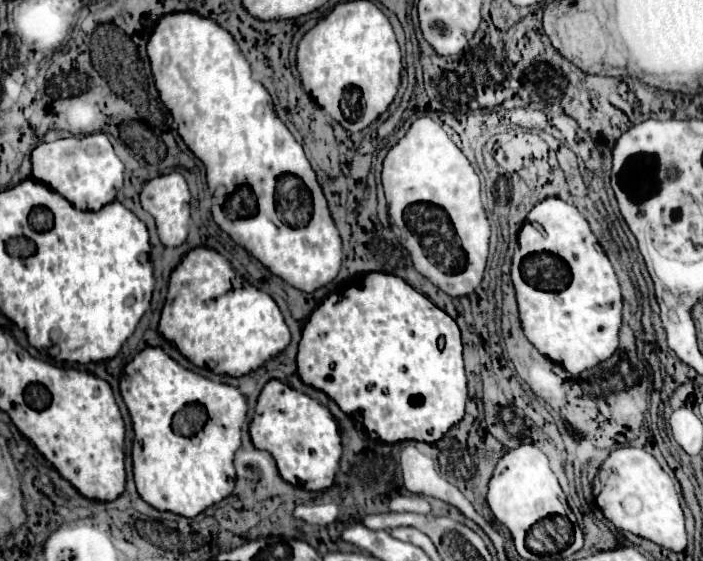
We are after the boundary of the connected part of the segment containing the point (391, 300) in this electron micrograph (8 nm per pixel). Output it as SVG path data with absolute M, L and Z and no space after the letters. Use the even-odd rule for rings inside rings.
M366 273L362 277L360 285L352 285L348 289L344 289L342 293L332 293L330 297L326 297L318 309L310 315L308 323L304 325L302 331L302 339L300 339L300 347L298 347L298 377L318 389L324 391L330 399L336 401L336 405L350 415L356 425L366 431L366 433L376 433L376 437L380 437L380 441L384 443L398 443L398 441L426 441L426 443L434 443L438 441L452 425L456 425L462 415L464 415L464 403L466 403L466 375L464 375L464 363L462 363L462 341L460 341L460 329L456 325L456 321L444 313L442 309L438 309L428 297L424 297L422 293L418 293L416 289L412 289L406 281L402 281L396 275L388 275L388 273Z

